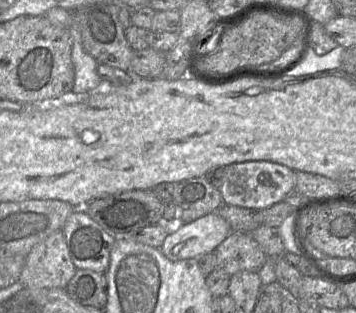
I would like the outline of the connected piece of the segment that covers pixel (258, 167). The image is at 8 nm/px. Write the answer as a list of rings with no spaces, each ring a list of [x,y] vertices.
[[[247,161],[224,168],[223,182],[219,190],[223,197],[223,204],[263,210],[283,201],[294,188],[295,172],[290,168],[270,161]]]

